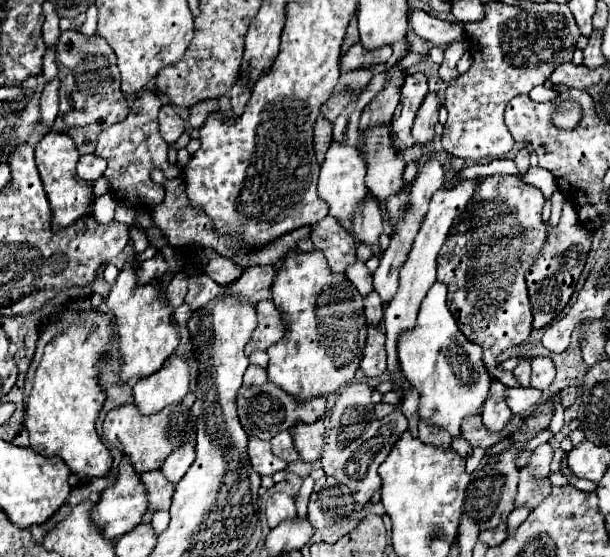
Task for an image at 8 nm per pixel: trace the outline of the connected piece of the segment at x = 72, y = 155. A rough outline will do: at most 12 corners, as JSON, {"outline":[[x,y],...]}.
{"outline":[[66,132],[36,146],[38,172],[64,228],[90,212],[92,184],[78,180],[80,154]]}

